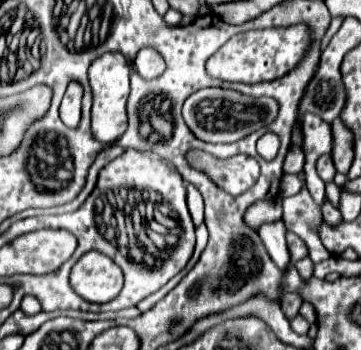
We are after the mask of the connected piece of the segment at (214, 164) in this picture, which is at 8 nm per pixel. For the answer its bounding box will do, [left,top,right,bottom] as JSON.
[185,150,245,196]

